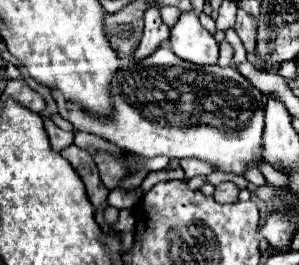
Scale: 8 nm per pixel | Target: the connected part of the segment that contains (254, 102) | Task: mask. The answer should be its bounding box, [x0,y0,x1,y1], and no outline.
[52,46,270,174]

